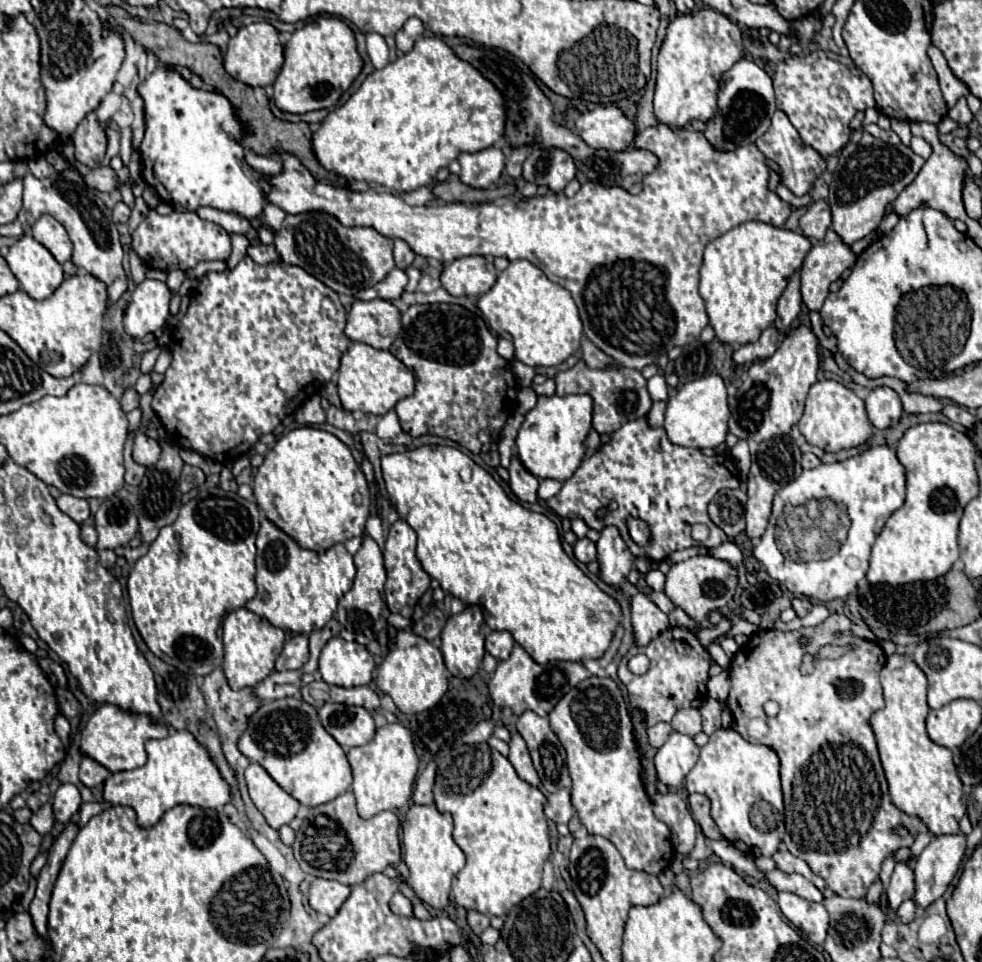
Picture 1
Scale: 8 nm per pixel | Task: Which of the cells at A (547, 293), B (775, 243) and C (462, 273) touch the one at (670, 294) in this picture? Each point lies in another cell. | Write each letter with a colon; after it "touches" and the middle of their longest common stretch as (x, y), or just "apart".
A: touches (556, 284)
B: touches (703, 258)
C: touches (465, 256)

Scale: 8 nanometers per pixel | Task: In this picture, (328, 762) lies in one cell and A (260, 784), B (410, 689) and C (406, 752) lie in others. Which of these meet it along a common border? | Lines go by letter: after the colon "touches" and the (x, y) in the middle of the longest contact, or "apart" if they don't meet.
A: touches (276, 783)
B: apart
C: touches (350, 768)

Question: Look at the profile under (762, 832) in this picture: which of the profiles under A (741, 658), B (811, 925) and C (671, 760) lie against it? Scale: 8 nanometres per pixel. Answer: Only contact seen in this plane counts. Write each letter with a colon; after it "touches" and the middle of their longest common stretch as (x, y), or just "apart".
A: touches (779, 778)
B: apart
C: touches (691, 768)

